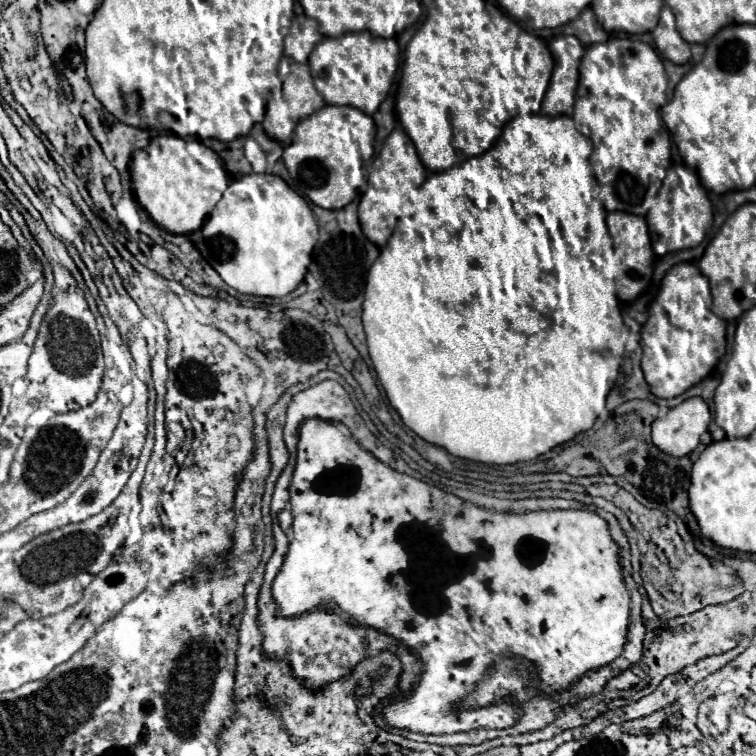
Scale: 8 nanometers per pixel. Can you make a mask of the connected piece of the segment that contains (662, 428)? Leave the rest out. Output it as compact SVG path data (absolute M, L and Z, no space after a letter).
M686 398L674 406L664 418L652 422L652 442L670 456L686 456L708 430L710 410L702 398Z

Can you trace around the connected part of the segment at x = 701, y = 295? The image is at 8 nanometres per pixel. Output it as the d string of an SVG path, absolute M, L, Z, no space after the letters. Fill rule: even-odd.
M682 262L664 276L656 298L648 308L648 319L642 326L641 368L658 398L674 398L706 378L726 352L726 322L712 310L708 278L696 264Z

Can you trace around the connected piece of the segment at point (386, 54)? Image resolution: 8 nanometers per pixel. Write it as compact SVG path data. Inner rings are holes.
M352 32L342 38L324 38L312 52L308 66L316 90L326 104L354 106L372 116L386 98L398 70L398 44L392 38L372 38L368 32Z

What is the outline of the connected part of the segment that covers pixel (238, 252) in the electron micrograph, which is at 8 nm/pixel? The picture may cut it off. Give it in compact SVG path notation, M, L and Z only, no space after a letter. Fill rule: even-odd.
M246 174L230 182L200 232L204 238L204 246L200 248L202 256L230 288L242 294L274 298L290 294L304 280L304 274L310 264L310 254L318 240L318 222L304 198L298 196L280 176Z

